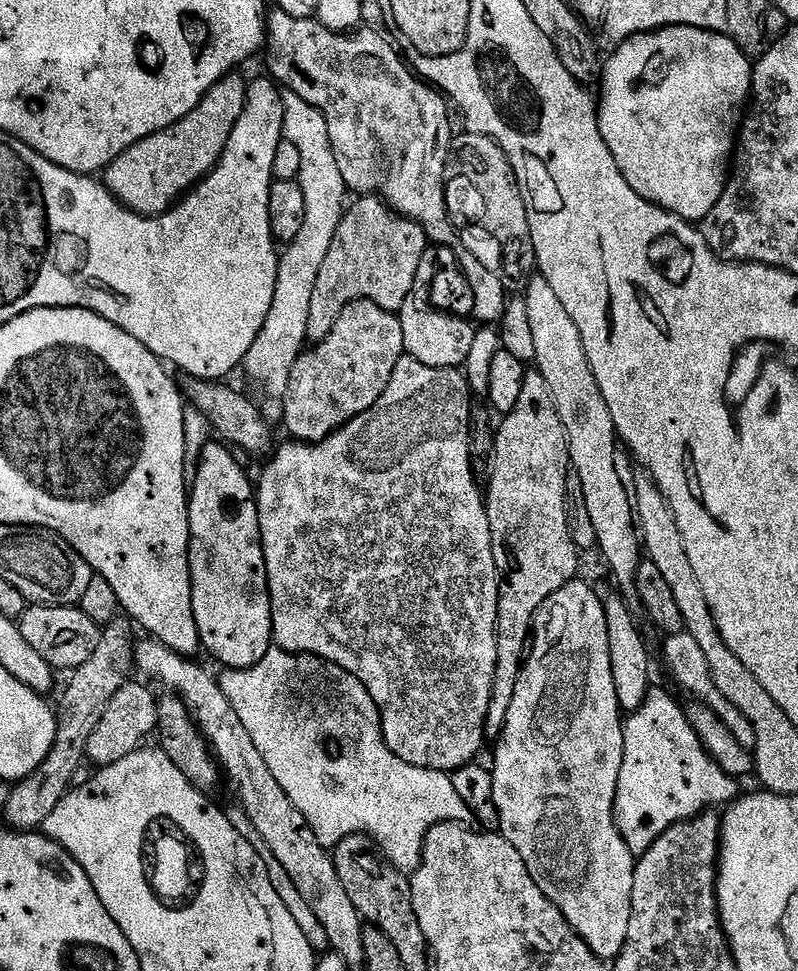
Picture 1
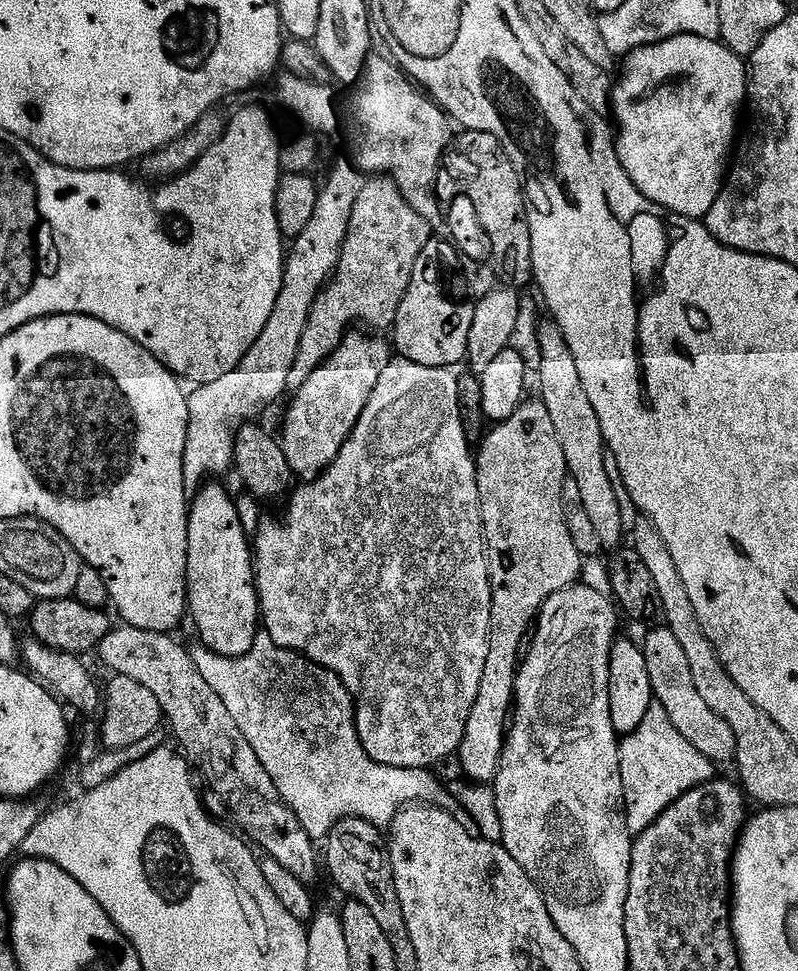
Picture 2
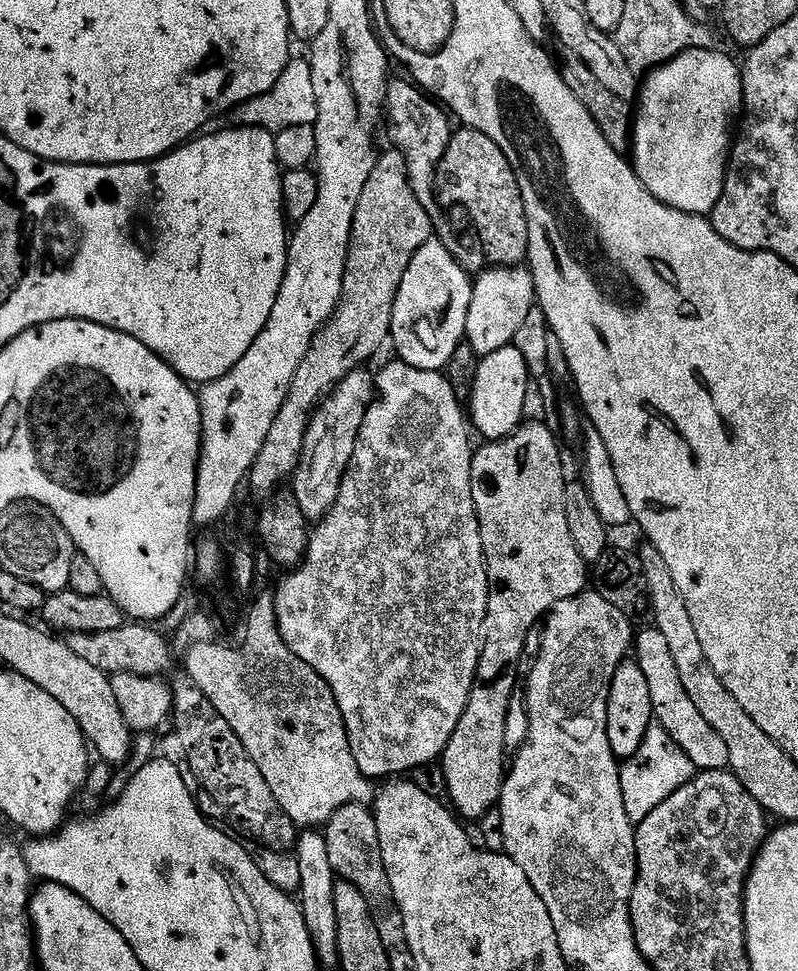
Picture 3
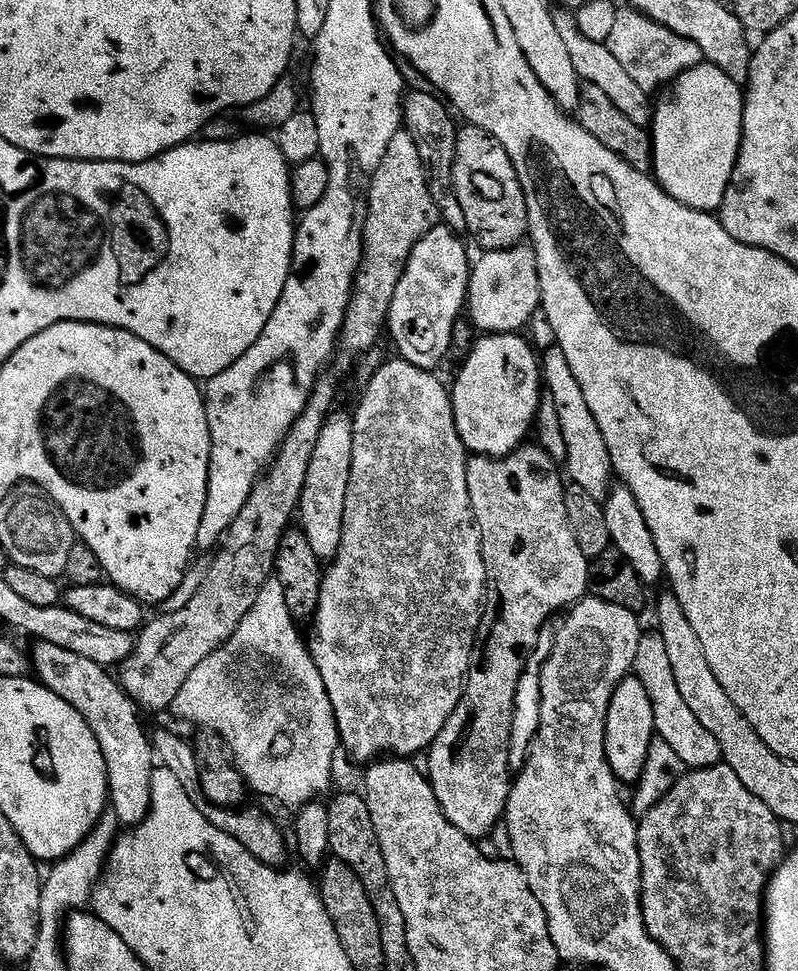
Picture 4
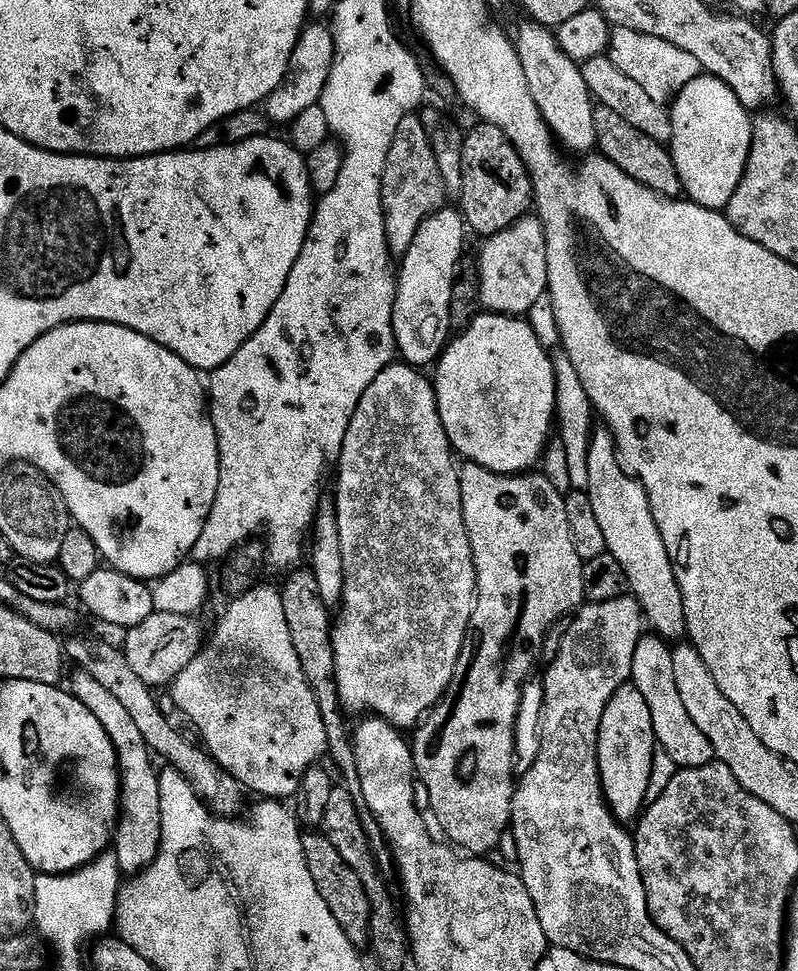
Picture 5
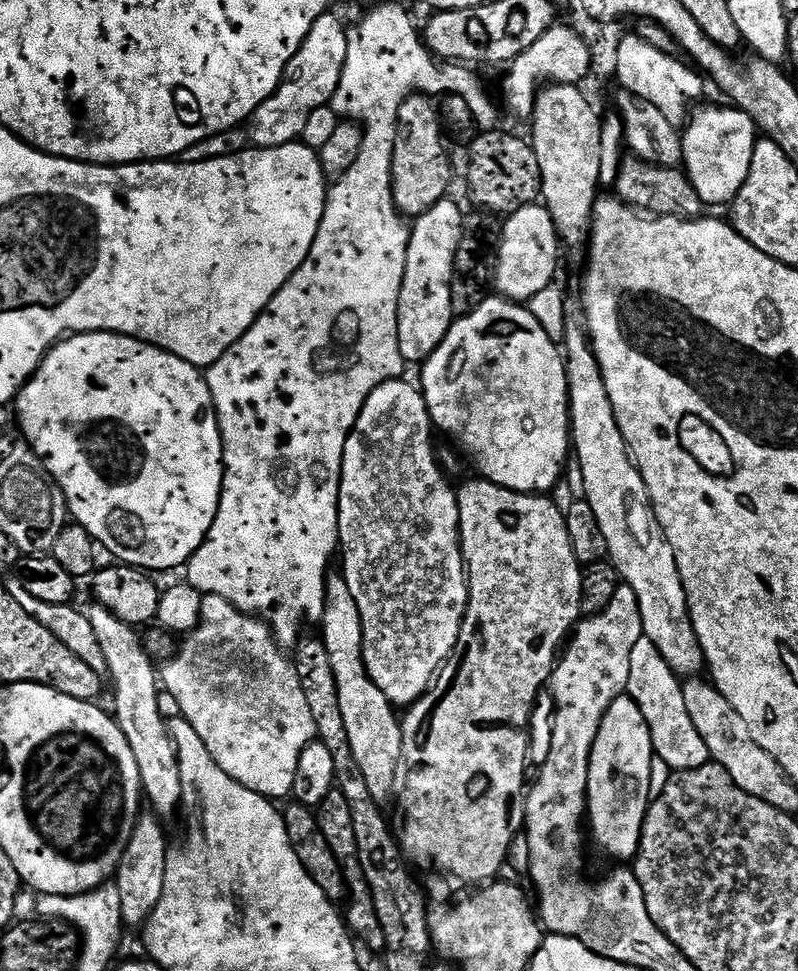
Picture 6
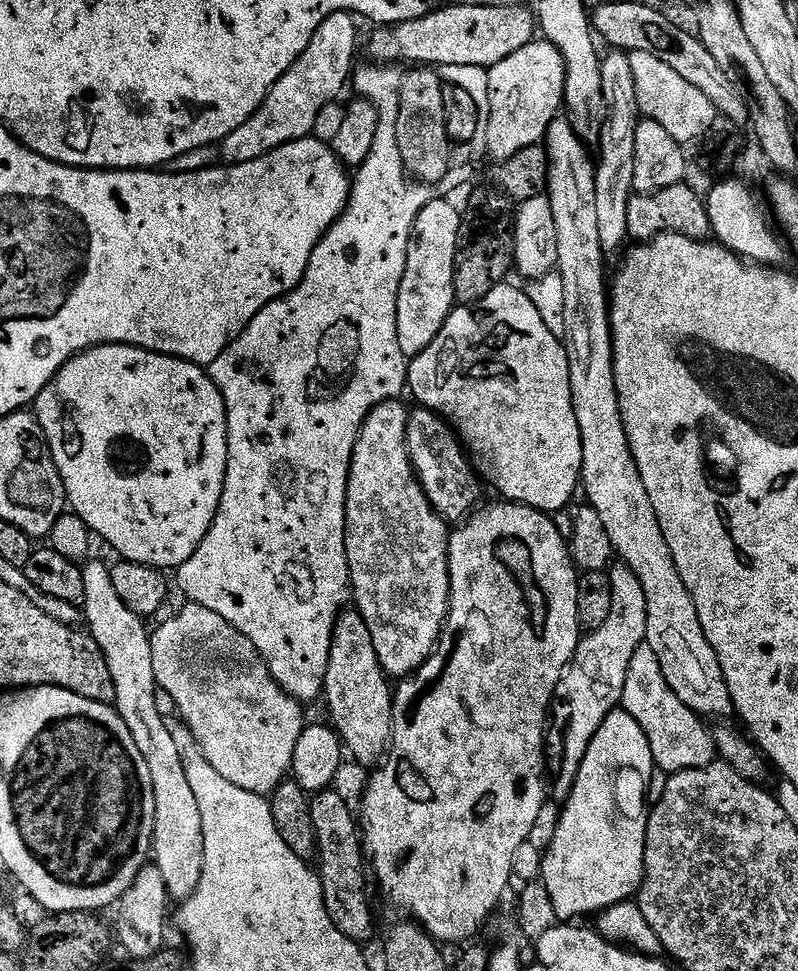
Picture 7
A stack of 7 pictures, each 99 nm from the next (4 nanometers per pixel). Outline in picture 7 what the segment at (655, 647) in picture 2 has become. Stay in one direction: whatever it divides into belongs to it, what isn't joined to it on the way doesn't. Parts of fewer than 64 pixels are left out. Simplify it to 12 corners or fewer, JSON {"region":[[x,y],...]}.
{"region":[[647,642],[620,703],[671,774],[717,759],[707,723],[670,690]]}

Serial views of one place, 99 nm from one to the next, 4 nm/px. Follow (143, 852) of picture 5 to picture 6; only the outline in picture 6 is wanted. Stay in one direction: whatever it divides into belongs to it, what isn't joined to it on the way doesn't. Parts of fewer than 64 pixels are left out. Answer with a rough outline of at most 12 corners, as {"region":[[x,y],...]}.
{"region":[[141,815],[114,877],[122,918],[139,929],[166,886],[161,817]]}

